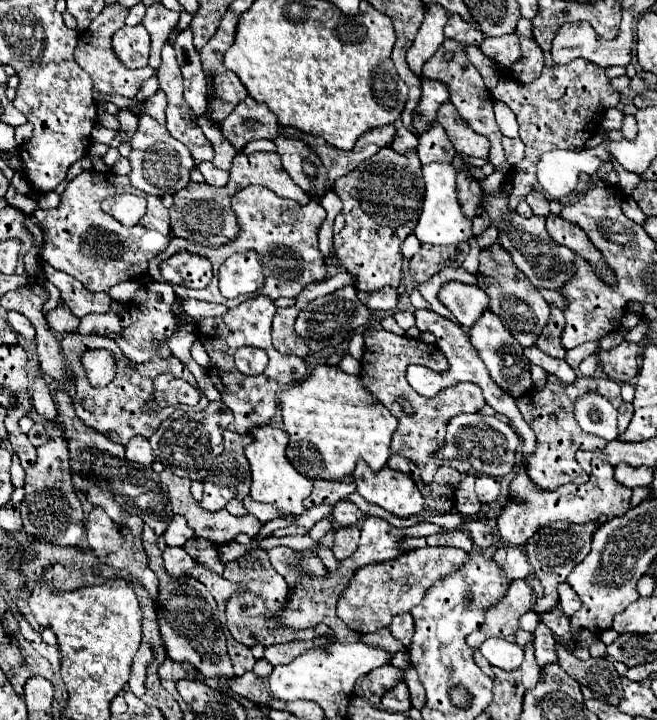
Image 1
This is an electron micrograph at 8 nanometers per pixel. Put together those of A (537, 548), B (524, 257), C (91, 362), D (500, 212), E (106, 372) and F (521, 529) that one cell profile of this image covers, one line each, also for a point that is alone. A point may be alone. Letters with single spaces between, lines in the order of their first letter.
A
B D
C E
F

